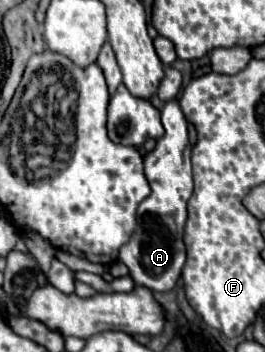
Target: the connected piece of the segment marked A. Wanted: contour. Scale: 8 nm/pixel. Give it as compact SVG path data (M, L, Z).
M167 101L161 109L165 135L143 159L145 177L151 185L151 195L137 209L137 229L131 239L119 249L119 261L129 269L129 277L137 287L151 291L171 291L185 265L183 225L187 219L187 199L193 193L191 175L191 145L187 137L187 121L177 101Z

